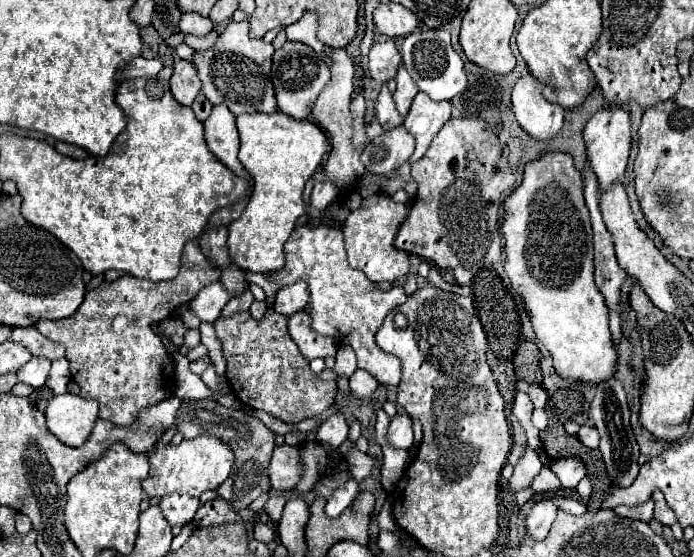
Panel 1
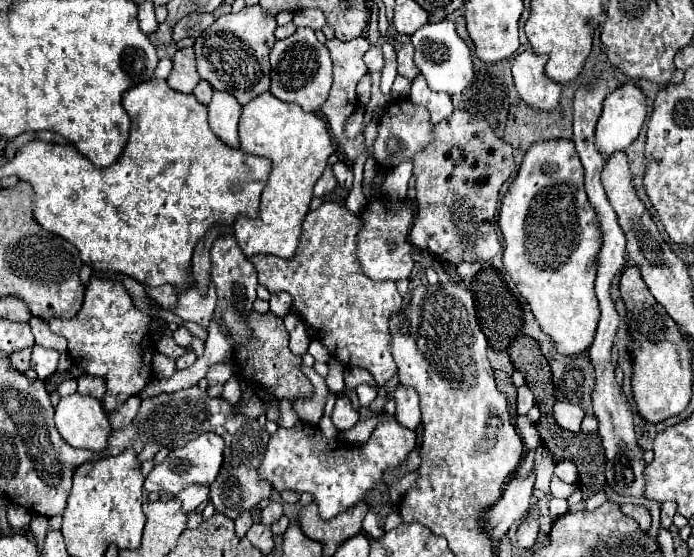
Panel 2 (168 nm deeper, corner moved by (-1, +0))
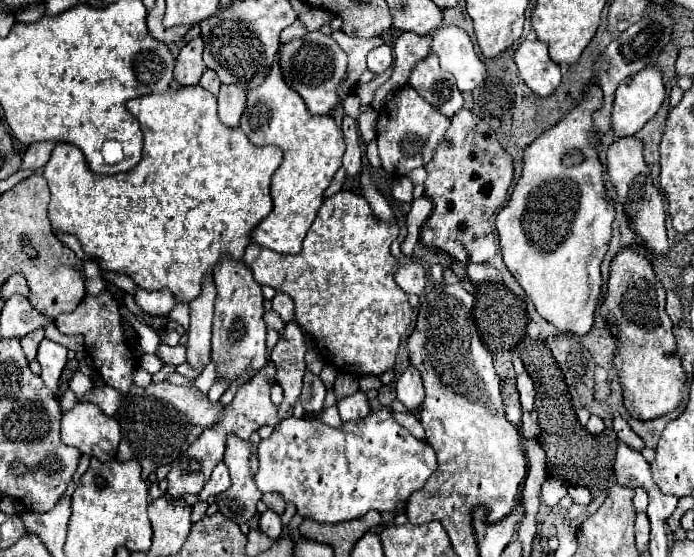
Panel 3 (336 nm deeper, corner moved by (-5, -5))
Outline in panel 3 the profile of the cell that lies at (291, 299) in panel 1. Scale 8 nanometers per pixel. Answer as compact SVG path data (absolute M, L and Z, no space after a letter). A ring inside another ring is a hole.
M278 292L274 296L274 300L272 300L272 306L274 306L274 310L278 312L278 316L282 318L284 324L288 324L290 320L294 320L294 302L292 302L292 298L288 294Z

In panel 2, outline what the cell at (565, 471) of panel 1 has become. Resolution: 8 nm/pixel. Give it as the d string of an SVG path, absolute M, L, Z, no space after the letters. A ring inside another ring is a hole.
M564 461L564 463L558 463L556 469L554 469L554 475L566 483L576 483L578 481L578 471L576 471L576 465L570 463L570 461Z

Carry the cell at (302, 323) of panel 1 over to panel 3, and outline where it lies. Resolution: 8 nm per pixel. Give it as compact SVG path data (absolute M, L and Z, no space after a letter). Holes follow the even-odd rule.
M288 322L282 338L272 350L272 362L276 364L276 382L284 388L284 402L278 408L280 418L290 418L294 402L302 392L302 376L306 372L306 342L296 322Z

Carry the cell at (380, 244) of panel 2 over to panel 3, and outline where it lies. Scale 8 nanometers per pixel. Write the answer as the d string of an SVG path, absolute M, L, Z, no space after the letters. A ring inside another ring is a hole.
M398 262L398 268L394 272L396 284L406 292L406 294L420 294L424 284L426 284L426 272L422 266L414 262Z

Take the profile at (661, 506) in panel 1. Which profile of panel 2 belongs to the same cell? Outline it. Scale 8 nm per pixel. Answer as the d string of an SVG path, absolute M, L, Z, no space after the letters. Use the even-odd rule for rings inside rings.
M666 501L662 503L662 527L668 529L672 525L672 517L676 513L676 505L672 501Z

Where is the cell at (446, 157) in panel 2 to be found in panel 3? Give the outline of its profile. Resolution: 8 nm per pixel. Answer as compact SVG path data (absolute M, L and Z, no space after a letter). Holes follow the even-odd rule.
M460 110L452 118L450 128L446 130L442 142L434 152L434 158L424 168L428 172L428 178L424 180L424 188L426 188L424 196L432 200L434 208L420 232L422 244L442 250L462 264L474 264L474 262L482 264L494 258L498 252L498 234L494 226L494 216L500 212L514 178L512 156L500 146L496 132L470 110Z

